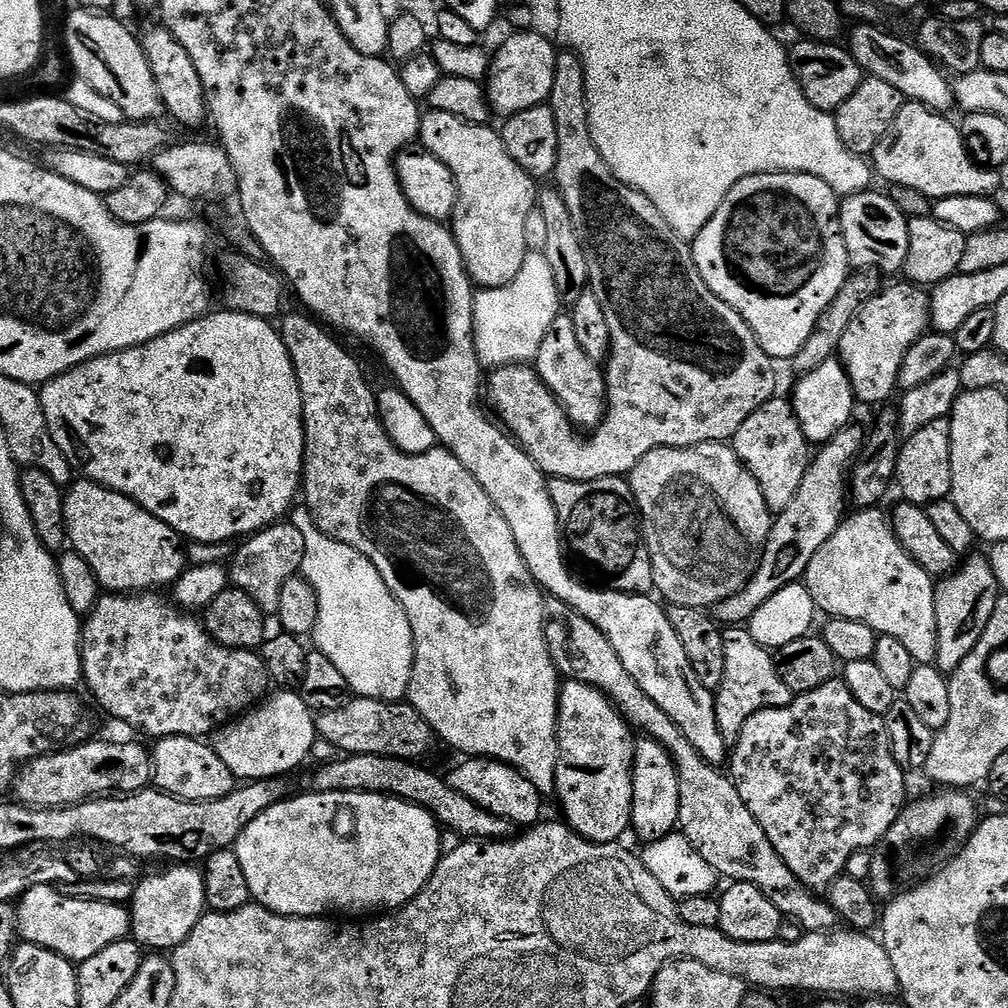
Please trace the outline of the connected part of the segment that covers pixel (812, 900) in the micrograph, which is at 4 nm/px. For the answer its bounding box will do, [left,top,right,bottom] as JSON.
[544,599,838,933]

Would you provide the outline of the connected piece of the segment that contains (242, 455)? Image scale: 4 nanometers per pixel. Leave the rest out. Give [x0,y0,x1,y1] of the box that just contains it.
[39,311,304,544]

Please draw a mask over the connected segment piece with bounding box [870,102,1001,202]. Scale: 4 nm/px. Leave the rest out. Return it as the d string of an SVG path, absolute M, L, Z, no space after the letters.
M905 102L886 138L882 138L882 142L878 142L878 146L872 152L870 160L874 165L875 175L879 179L881 176L882 179L889 180L889 185L892 186L910 186L910 190L922 190L922 194L926 194L934 202L951 196L995 197L995 192L1000 188L1001 173L982 168L973 160L972 155L966 150L959 127L955 123L951 124L948 118L947 115L934 112L921 104Z

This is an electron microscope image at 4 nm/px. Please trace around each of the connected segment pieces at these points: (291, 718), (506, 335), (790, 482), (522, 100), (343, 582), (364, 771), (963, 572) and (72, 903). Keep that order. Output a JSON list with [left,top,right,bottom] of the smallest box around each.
[[211,690,318,782],[472,251,562,369],[730,398,810,514],[486,30,558,118],[290,506,414,702],[312,754,514,840],[935,555,1002,674],[15,885,132,962]]

